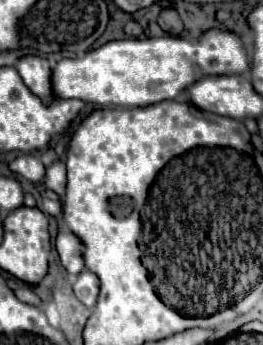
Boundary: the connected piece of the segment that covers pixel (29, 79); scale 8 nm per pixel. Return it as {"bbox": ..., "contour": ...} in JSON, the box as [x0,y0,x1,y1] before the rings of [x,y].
{"bbox":[16,57,56,105],"contour":[[[22,57],[16,65],[24,85],[42,99],[44,105],[50,105],[56,101],[56,95],[52,91],[52,69],[46,59],[42,57]]]}

